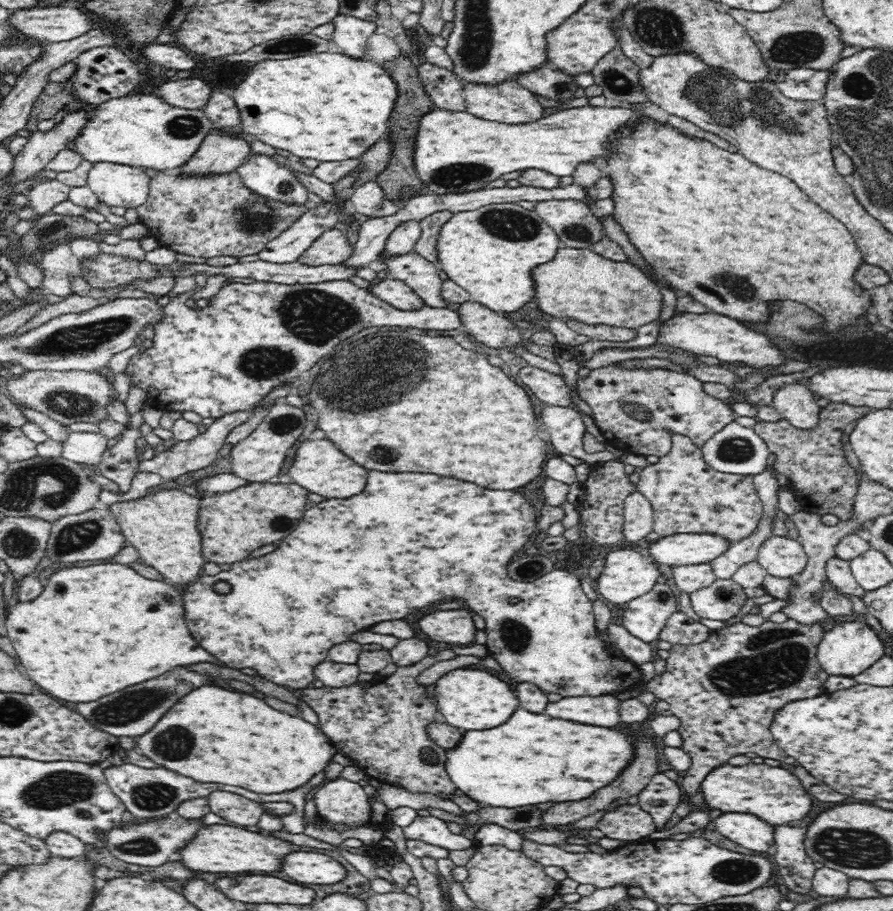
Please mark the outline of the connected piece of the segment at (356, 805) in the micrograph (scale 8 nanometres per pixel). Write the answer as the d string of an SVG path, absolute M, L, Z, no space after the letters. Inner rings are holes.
M346 779L328 781L316 789L314 803L318 818L331 826L344 826L344 830L370 825L371 806L359 783Z

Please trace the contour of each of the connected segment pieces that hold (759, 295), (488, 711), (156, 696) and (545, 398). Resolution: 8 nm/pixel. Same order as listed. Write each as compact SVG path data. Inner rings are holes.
M652 119L640 123L637 129L631 133L628 129L618 133L611 140L611 155L607 164L610 168L609 177L613 182L611 198L615 204L615 211L612 216L626 231L630 242L638 249L644 260L663 280L666 280L673 288L678 288L690 295L695 301L704 304L709 312L728 316L744 323L766 324L768 308L764 308L764 304L768 300L794 300L794 302L806 304L808 308L812 308L814 312L818 312L820 316L826 318L826 324L822 326L822 330L838 332L840 328L856 324L852 320L858 320L860 316L864 316L868 312L868 308L873 306L871 291L869 289L860 290L860 286L854 282L854 272L862 264L862 254L854 244L854 238L850 236L851 232L848 232L848 229L840 224L840 221L834 220L829 212L812 202L812 199L804 194L793 180L750 162L740 152L728 152L706 140L686 136L678 129L674 129L670 123L662 125L654 123Z
M476 668L452 670L442 675L435 684L434 697L440 719L464 732L496 728L504 724L518 710L518 704L520 704L506 682L488 671Z
M174 668L154 680L146 680L144 684L136 684L130 688L124 688L120 692L114 692L106 698L100 698L96 702L72 704L70 708L79 712L92 726L96 726L102 732L108 732L112 736L128 736L133 739L146 734L162 716L180 702L188 692L200 686L214 684L210 682L208 675L192 672L188 668Z
M531 365L521 368L518 376L528 390L547 405L568 407L570 404L568 388L561 376Z

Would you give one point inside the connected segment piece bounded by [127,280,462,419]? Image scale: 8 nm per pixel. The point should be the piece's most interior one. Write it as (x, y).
(252, 338)

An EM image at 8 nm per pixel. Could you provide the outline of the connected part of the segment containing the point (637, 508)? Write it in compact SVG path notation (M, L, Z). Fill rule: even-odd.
M638 490L625 498L623 517L622 541L624 542L636 543L644 540L653 531L653 510L650 501Z

